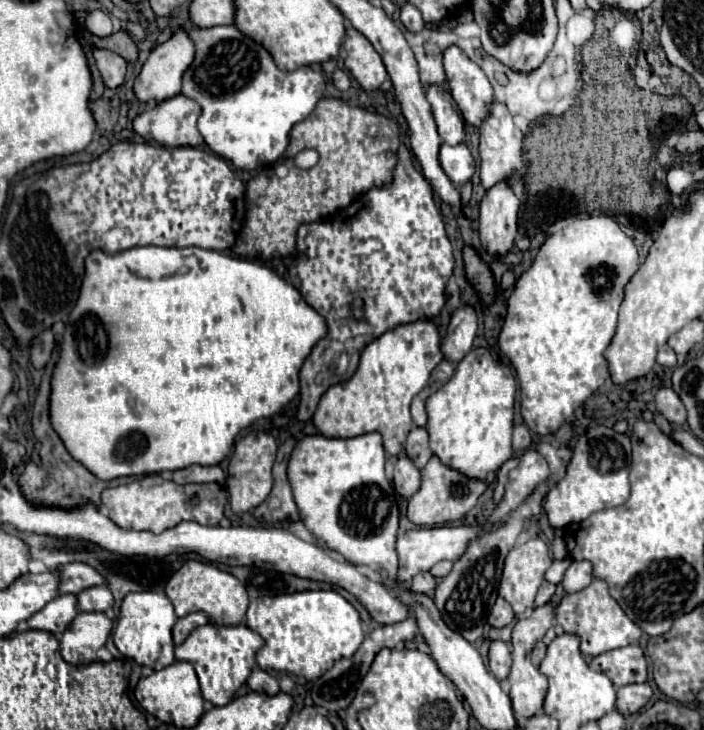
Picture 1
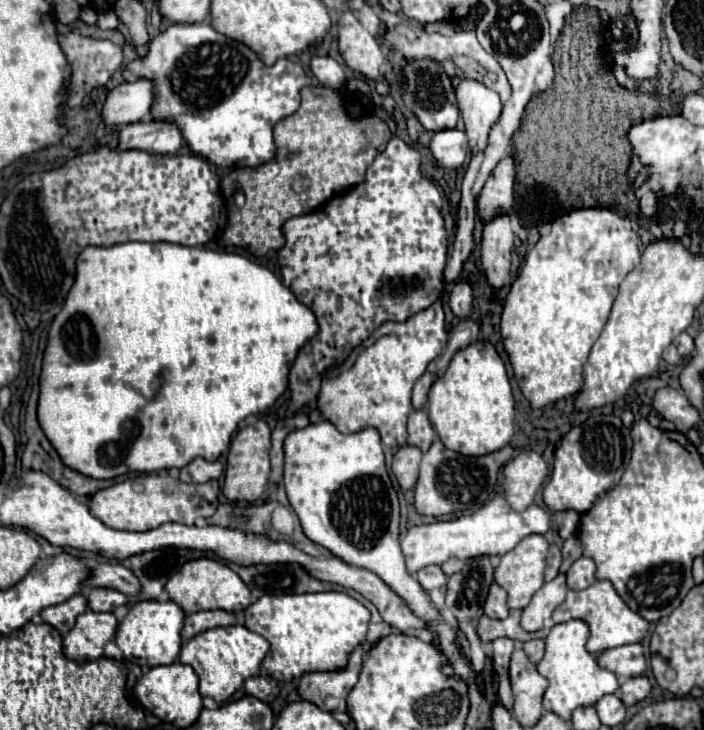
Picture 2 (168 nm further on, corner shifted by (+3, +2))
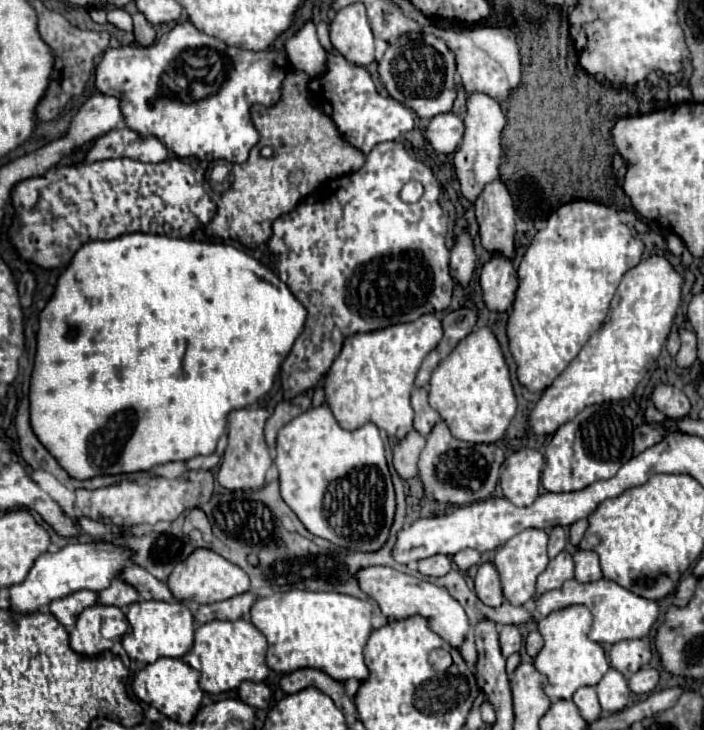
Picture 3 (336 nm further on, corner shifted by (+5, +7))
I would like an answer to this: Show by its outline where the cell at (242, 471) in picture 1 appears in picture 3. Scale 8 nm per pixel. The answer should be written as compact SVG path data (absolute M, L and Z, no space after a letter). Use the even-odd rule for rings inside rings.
M242 408L234 410L228 416L228 448L224 452L224 460L218 472L220 486L228 490L256 490L264 486L264 474L272 466L270 450L264 440L264 424L266 424L268 412L258 408Z

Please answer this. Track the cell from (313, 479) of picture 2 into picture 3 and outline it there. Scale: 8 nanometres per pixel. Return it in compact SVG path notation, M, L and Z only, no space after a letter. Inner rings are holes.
M326 404L282 426L276 440L280 492L310 534L354 552L380 550L394 522L396 496L378 428L368 422L350 432L338 426Z

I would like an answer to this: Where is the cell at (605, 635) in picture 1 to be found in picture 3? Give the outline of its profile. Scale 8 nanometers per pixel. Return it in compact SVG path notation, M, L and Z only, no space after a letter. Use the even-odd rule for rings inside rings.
M600 578L600 580L588 582L588 584L568 580L568 582L564 582L562 588L542 594L536 600L536 610L542 616L548 616L554 610L562 610L562 608L574 606L574 604L582 604L592 612L594 622L592 622L592 630L590 630L590 640L594 640L598 644L616 644L616 642L628 640L628 638L644 638L644 636L648 636L652 624L656 622L656 618L660 614L658 602L640 598L608 578Z

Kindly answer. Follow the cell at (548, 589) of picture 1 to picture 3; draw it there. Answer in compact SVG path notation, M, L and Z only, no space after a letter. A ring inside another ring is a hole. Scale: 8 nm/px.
M556 526L552 532L550 532L550 542L548 542L548 558L556 558L562 550L566 548L566 532L564 528Z

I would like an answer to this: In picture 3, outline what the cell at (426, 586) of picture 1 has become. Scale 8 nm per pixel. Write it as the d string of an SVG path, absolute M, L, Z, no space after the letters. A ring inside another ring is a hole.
M436 554L436 556L420 560L418 570L424 576L444 576L444 574L448 574L452 570L452 560L450 560L450 556Z

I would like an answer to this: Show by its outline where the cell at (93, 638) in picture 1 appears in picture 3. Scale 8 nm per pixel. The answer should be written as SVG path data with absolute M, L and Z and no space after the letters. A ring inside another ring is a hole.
M94 604L86 608L78 620L74 630L70 632L70 648L82 656L96 656L104 650L112 648L112 642L102 636L102 622L106 618L124 618L122 610L116 606Z

